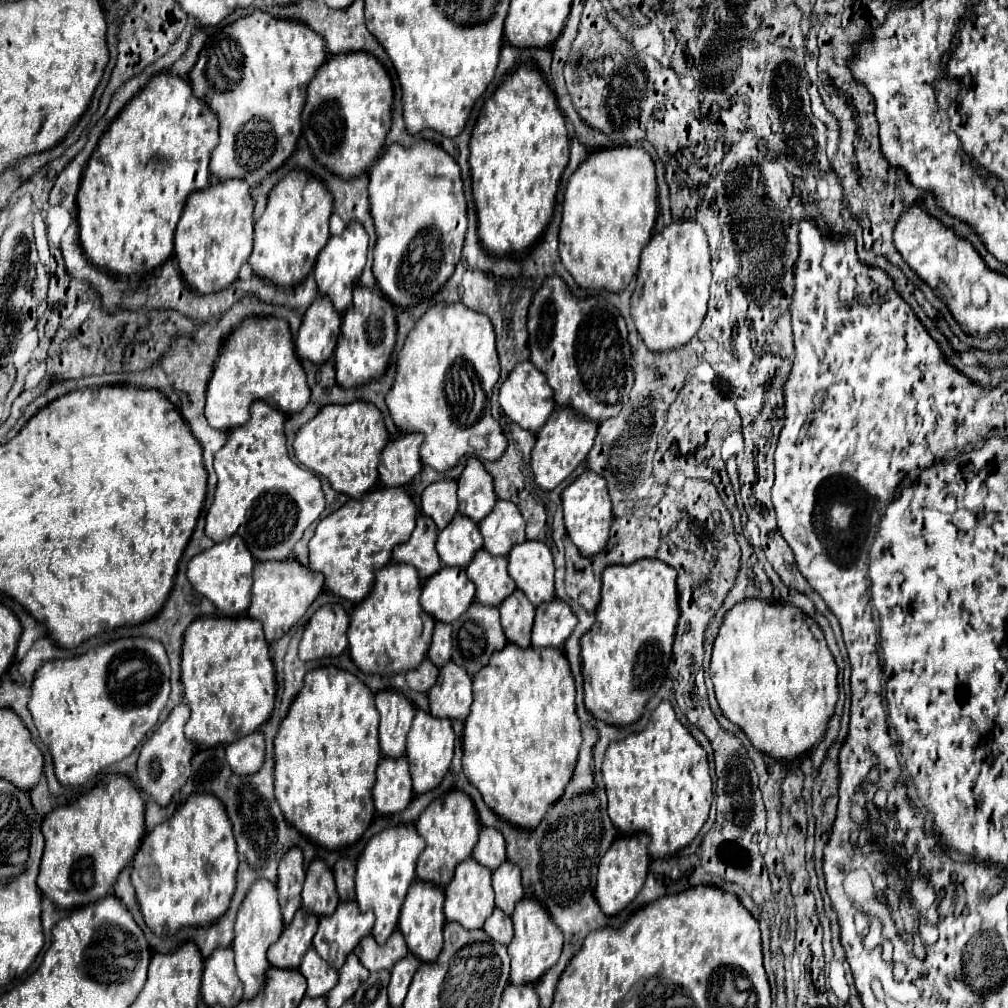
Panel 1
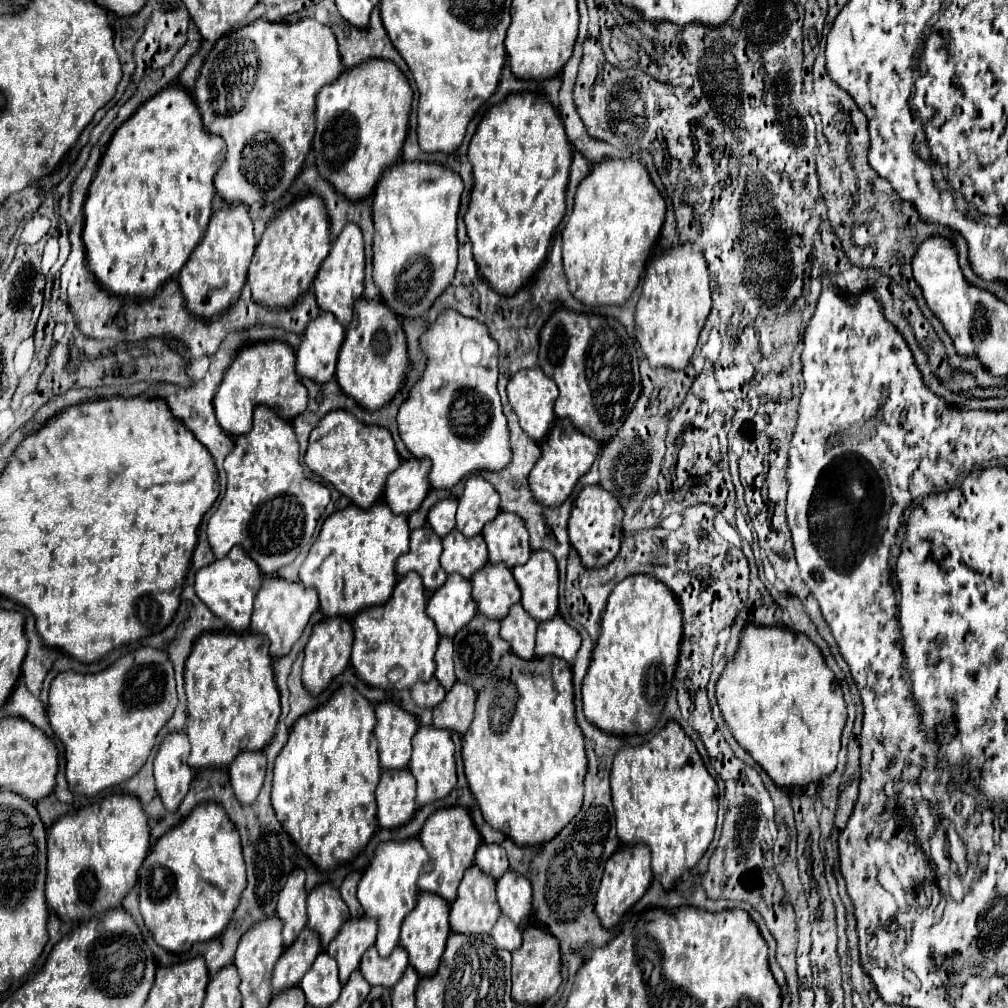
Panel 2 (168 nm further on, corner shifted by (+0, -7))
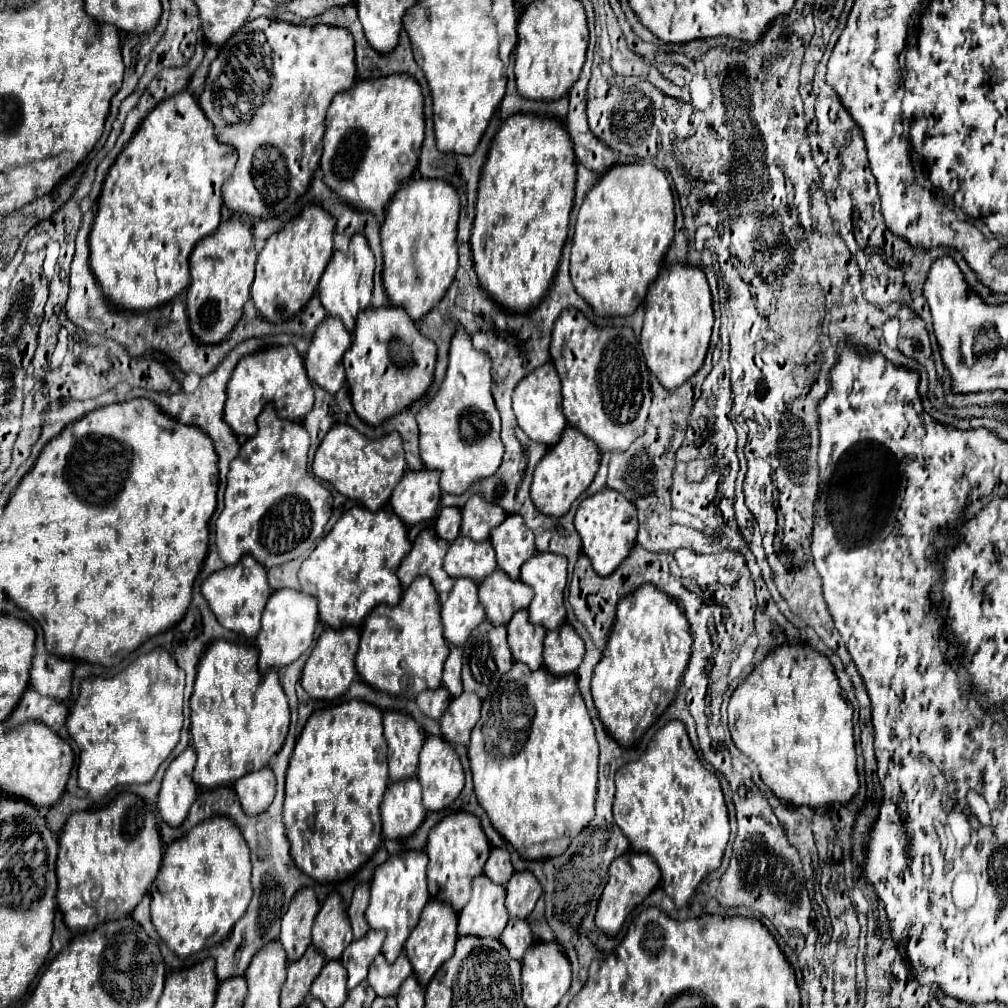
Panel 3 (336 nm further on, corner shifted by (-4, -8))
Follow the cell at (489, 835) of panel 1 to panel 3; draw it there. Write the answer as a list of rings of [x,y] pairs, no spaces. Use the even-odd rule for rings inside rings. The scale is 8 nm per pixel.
[[[491,849],[483,873],[491,881],[495,881],[497,885],[505,885],[509,881],[509,877],[513,875],[513,865],[509,861],[509,851],[507,849]]]

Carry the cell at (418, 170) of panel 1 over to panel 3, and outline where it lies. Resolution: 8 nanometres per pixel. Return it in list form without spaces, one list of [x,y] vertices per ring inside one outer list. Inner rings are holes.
[[[413,177],[391,197],[381,225],[383,285],[393,307],[403,307],[413,321],[429,313],[447,293],[457,271],[459,195],[443,179]]]

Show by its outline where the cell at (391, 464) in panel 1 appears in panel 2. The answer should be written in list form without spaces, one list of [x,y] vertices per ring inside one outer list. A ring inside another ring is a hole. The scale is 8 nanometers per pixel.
[[[403,460],[401,466],[387,478],[385,484],[385,500],[391,512],[395,514],[413,514],[419,510],[425,500],[431,484],[429,484],[429,460]]]

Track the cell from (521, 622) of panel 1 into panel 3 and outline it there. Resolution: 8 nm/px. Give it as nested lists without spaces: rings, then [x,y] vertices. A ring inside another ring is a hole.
[[[519,609],[507,625],[507,641],[513,651],[513,659],[523,661],[529,669],[539,669],[543,665],[543,637],[545,629],[541,625],[531,625],[527,609]]]

